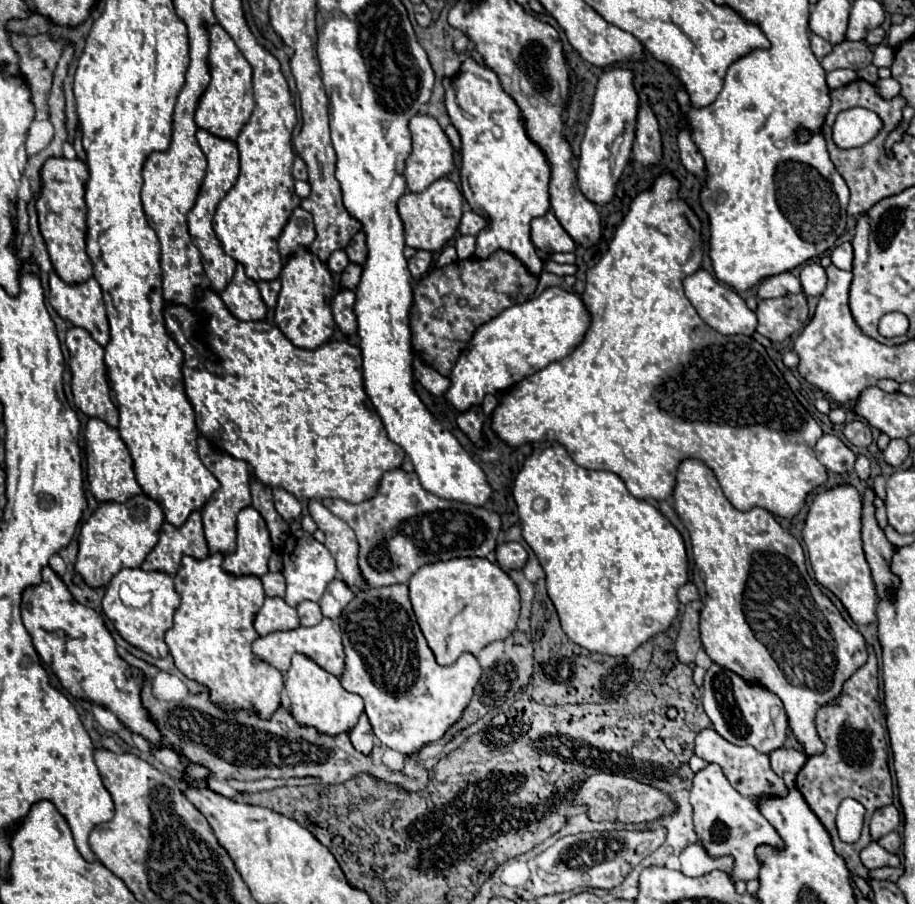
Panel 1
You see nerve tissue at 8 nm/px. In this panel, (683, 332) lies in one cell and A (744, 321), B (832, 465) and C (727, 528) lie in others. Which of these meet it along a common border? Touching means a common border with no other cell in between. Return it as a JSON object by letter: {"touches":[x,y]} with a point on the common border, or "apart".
{"A":{"touches":[695,308]},"B":{"touches":[817,457]},"C":{"touches":[720,487]}}

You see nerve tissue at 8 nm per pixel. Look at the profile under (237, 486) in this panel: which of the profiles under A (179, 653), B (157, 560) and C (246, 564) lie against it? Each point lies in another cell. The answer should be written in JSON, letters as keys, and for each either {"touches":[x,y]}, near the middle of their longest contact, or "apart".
{"A":{"touches":[217,552]},"B":{"touches":[204,531]},"C":{"touches":[236,529]}}

